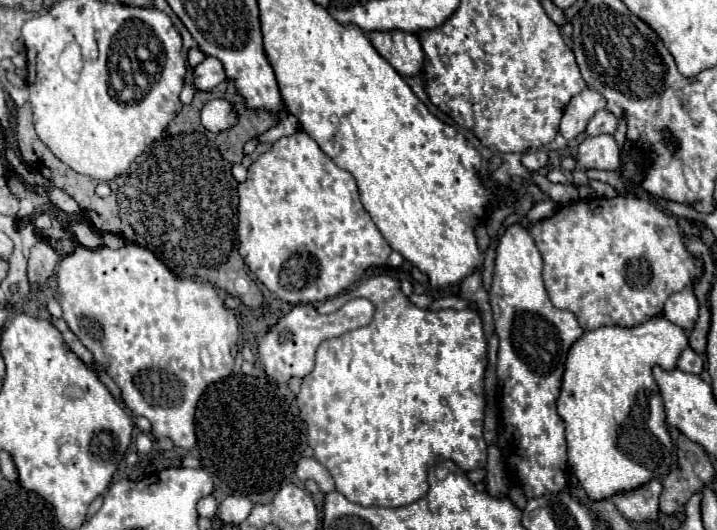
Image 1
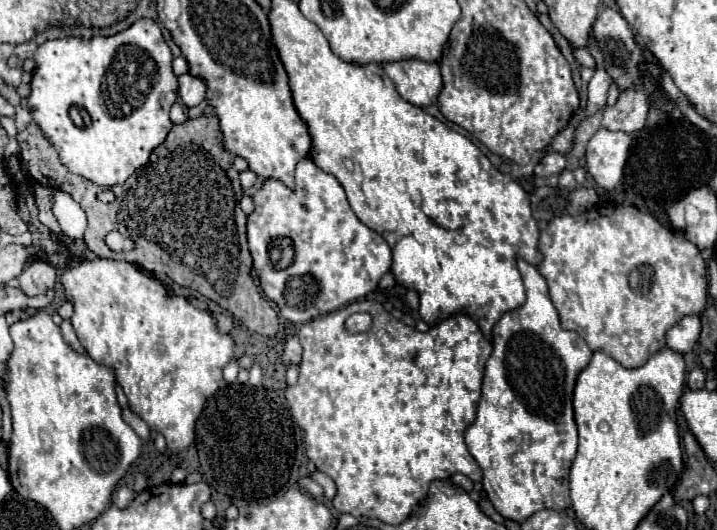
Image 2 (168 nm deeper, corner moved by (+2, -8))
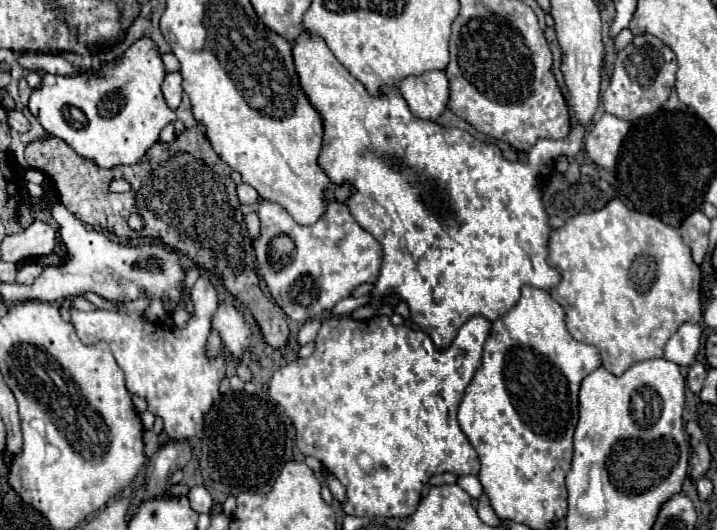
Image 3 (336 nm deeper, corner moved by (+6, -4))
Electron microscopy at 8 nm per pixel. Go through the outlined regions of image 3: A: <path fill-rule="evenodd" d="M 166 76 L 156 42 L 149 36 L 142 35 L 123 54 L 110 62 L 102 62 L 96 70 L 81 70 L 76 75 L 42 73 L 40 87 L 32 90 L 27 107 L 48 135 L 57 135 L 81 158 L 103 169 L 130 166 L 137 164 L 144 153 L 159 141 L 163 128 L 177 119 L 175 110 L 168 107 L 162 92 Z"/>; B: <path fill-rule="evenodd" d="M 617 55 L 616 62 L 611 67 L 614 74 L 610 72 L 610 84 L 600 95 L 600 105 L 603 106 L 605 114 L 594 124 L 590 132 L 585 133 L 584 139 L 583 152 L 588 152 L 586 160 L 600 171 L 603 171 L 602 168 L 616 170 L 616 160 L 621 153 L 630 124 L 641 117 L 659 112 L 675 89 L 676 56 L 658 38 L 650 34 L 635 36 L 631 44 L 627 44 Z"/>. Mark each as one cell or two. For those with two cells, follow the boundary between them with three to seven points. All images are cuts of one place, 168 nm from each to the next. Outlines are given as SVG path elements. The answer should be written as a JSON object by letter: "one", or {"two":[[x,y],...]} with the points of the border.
{"A":"one","B":{"two":[[605,113],[611,113],[630,123]]}}

